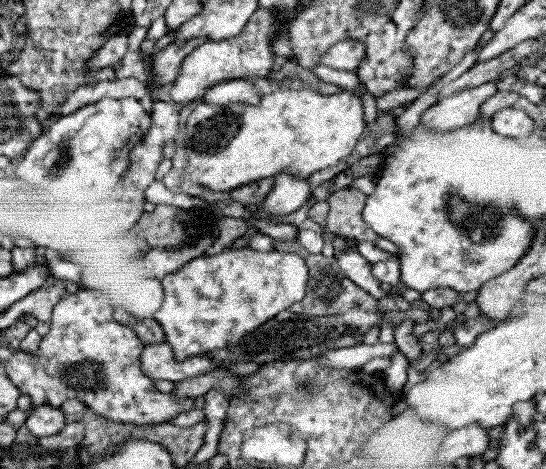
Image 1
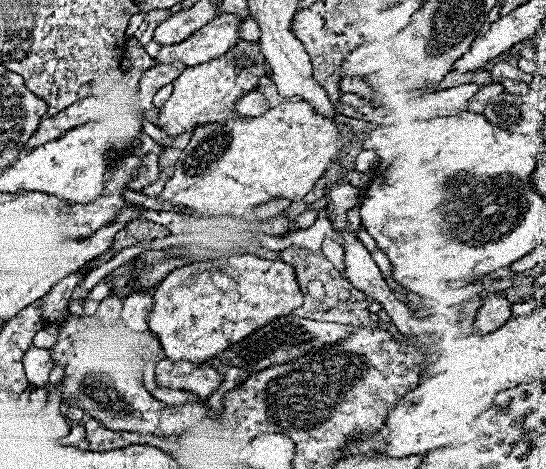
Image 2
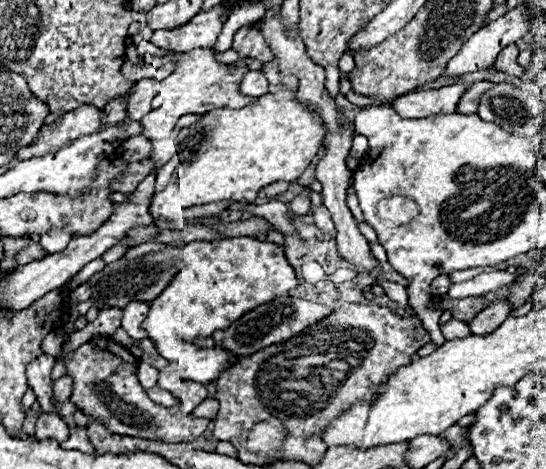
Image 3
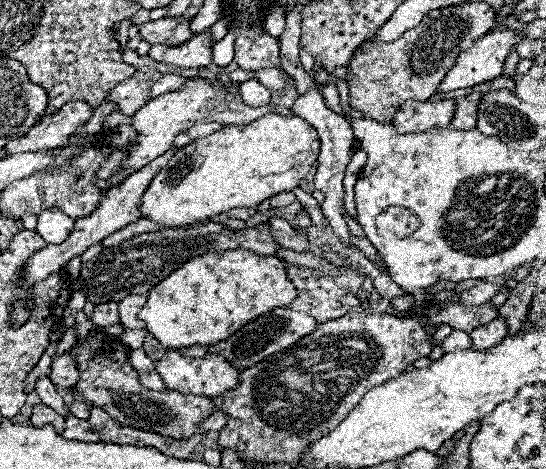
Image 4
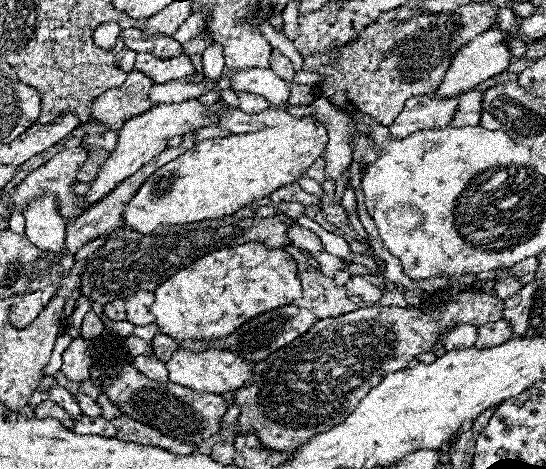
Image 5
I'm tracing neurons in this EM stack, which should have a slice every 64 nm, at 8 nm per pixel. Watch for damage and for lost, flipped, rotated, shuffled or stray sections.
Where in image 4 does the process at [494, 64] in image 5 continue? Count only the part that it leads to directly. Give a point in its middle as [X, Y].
[485, 62]

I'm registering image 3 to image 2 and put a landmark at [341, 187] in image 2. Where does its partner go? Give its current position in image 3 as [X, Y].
[338, 168]

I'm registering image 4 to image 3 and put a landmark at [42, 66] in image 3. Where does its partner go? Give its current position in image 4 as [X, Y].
[40, 55]

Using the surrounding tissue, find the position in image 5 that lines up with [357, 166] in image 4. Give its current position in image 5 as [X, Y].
[366, 161]

